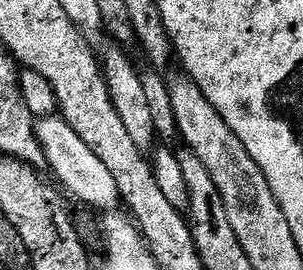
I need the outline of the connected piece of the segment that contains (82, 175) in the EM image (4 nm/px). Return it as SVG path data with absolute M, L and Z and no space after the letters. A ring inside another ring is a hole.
M60 116L38 117L35 125L36 138L44 151L46 167L51 168L57 176L56 181L83 203L98 206L101 212L112 211L116 207L113 205L118 205L119 202L115 180L111 177L111 172L107 172L106 166L99 161L99 156L95 156L95 152L76 135L75 128L71 128Z

